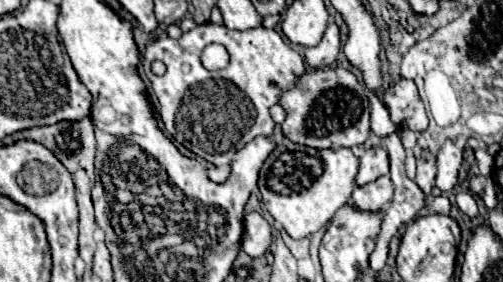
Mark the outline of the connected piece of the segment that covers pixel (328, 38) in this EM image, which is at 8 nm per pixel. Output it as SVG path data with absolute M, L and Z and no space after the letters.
M329 24L325 34L323 34L323 40L317 46L305 48L305 60L311 68L331 66L337 60L339 50L341 50L339 28L337 28L337 24Z

